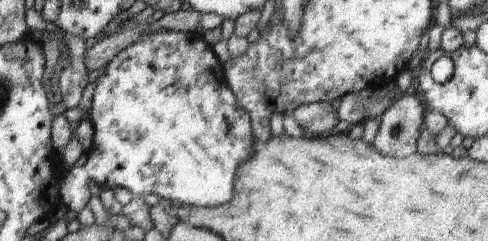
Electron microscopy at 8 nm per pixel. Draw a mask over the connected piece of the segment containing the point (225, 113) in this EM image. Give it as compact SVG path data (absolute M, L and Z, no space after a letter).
M157 29L155 32L145 33L137 42L121 49L96 75L93 76L97 86L94 90L90 122L93 129L93 139L90 149L86 152L88 159L85 165L71 167L66 170L60 182L60 200L66 209L81 208L87 202L90 187L97 186L105 189L127 188L135 196L157 194L165 200L172 200L175 205L186 207L214 207L225 204L234 195L234 176L241 163L246 163L254 146L255 138L252 133L249 113L237 102L237 97L229 88L224 77L223 64L213 53L213 48L207 44L199 32L170 31Z

